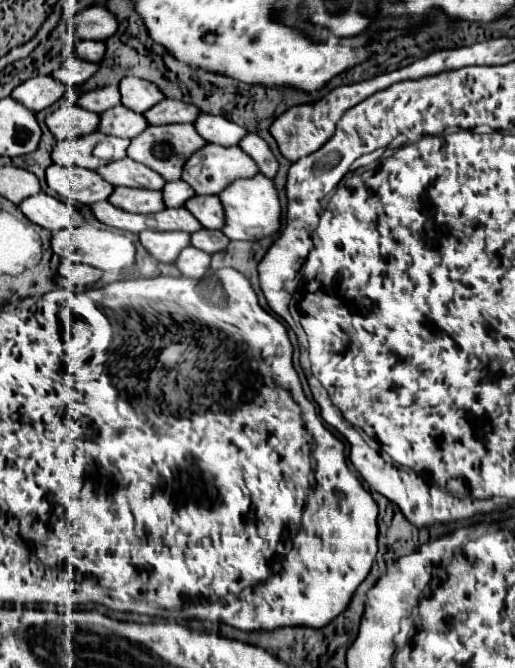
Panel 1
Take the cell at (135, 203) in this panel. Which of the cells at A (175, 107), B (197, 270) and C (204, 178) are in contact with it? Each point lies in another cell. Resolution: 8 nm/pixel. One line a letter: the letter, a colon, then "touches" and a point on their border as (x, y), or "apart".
A: apart
B: apart
C: apart

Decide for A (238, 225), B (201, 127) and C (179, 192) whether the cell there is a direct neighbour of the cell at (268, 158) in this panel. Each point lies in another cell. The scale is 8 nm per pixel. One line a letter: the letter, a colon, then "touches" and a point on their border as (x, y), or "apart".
A: touches (265, 176)
B: touches (242, 137)
C: apart

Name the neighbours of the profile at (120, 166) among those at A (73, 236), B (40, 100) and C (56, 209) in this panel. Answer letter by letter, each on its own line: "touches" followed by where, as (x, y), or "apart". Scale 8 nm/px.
A: apart
B: apart
C: apart

